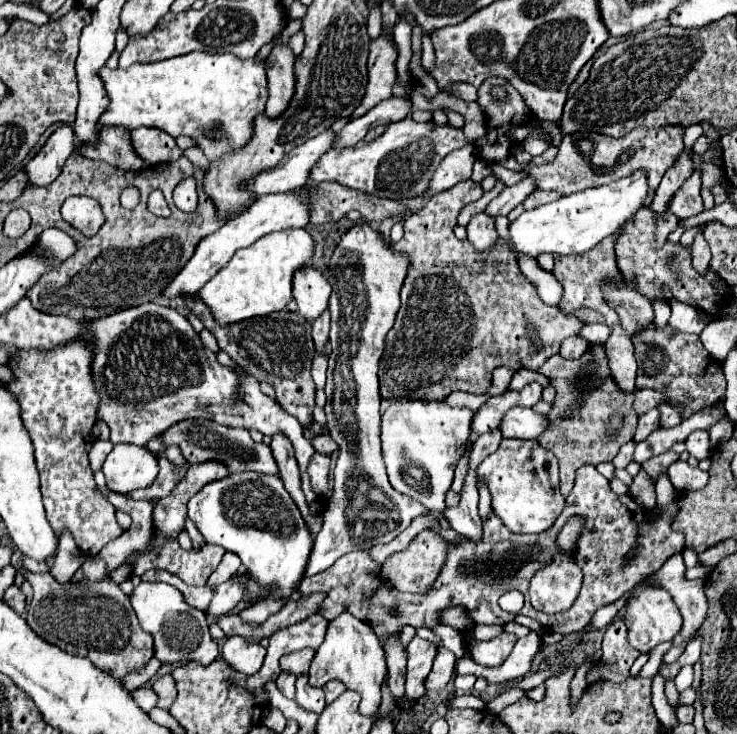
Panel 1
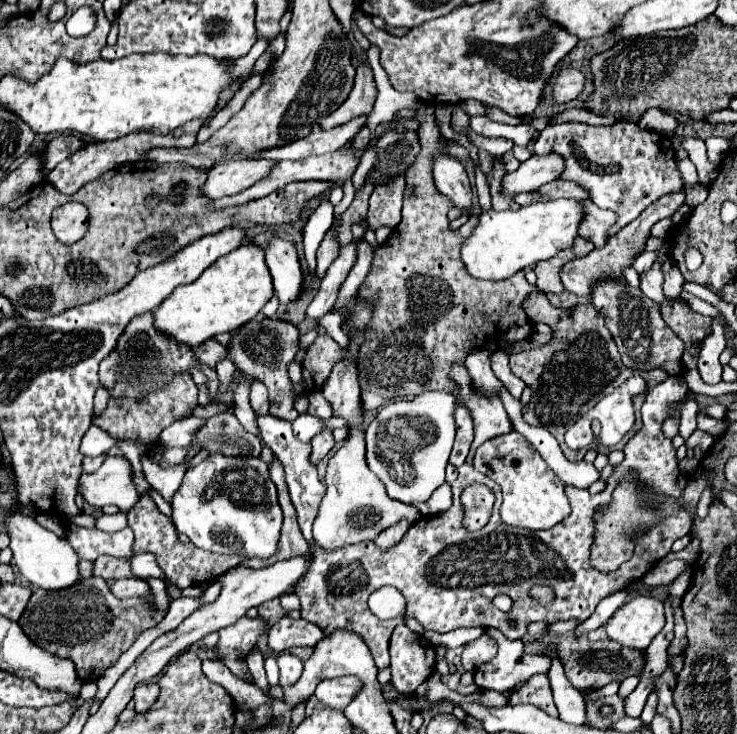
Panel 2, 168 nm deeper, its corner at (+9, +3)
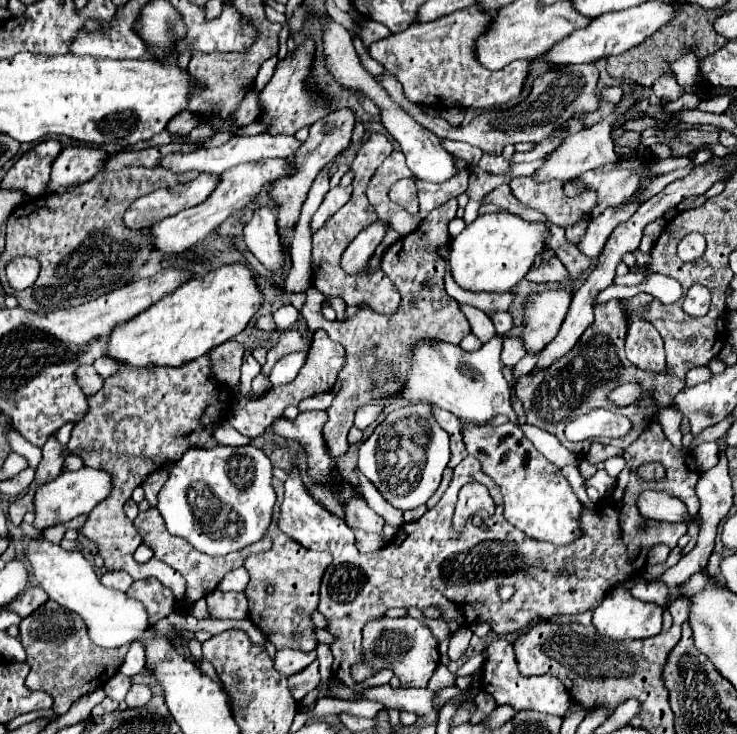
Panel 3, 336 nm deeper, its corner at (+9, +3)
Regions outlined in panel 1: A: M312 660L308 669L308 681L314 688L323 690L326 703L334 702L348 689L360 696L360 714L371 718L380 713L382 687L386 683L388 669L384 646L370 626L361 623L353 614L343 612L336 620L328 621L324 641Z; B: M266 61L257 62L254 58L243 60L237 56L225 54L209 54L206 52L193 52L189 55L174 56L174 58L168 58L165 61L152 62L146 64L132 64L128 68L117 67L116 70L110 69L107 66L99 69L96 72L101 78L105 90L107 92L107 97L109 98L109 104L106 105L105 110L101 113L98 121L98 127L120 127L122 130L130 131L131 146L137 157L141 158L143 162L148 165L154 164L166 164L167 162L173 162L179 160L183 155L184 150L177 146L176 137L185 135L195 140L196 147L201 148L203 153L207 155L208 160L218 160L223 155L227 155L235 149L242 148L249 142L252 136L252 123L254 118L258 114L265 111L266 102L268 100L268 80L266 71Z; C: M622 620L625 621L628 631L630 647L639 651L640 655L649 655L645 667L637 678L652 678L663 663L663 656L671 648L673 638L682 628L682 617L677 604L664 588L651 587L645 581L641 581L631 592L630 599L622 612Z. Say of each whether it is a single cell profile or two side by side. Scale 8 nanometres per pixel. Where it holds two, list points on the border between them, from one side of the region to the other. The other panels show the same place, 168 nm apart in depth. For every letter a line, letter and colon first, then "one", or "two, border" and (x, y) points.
A: two, border (321, 688), (332, 679), (340, 681), (347, 688)
B: two, border (130, 131), (140, 126), (156, 127), (175, 137)
C: two, border (671, 641), (661, 642), (648, 654)

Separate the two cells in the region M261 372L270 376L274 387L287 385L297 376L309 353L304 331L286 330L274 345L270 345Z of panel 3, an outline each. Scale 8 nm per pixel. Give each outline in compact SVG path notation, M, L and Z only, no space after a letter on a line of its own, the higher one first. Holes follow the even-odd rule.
M283 331L278 341L274 345L270 345L265 365L261 367L260 371L266 376L270 376L272 367L274 367L281 357L288 355L288 353L294 353L295 351L306 350L309 350L309 345L304 331Z
M309 350L295 351L288 353L272 367L270 379L274 387L279 385L287 385L291 383L297 376L306 362Z

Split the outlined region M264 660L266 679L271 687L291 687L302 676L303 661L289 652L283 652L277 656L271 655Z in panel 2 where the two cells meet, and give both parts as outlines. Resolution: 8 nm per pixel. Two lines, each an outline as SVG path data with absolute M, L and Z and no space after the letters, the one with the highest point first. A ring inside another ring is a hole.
M289 652L277 655L277 664L278 668L280 668L279 684L283 688L291 687L302 676L303 661L299 657L289 654Z
M268 656L267 658L264 659L264 670L266 672L266 679L269 683L269 685L271 685L271 687L273 686L280 686L279 684L279 679L280 679L280 668L278 668L278 664L277 664L277 656Z

